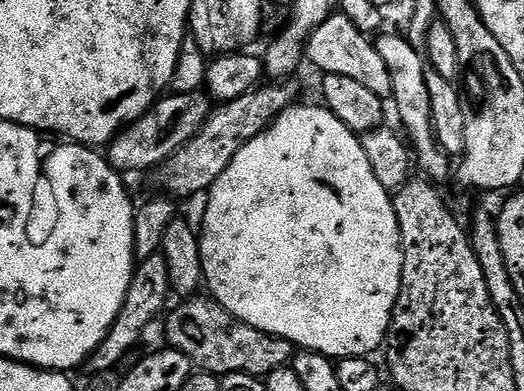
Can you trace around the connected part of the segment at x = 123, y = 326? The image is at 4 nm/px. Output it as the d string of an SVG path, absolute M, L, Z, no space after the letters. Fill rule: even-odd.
M159 254L152 258L138 260L134 270L134 277L128 286L128 294L124 298L124 306L120 306L118 320L104 338L104 342L100 342L100 346L96 346L96 350L86 360L84 365L85 371L112 371L141 342L142 335L150 328L150 323L158 315L160 315L159 317L163 315L164 309L167 307L166 299L171 299L171 296L168 266L164 262L162 255ZM162 307L164 307L163 312Z

